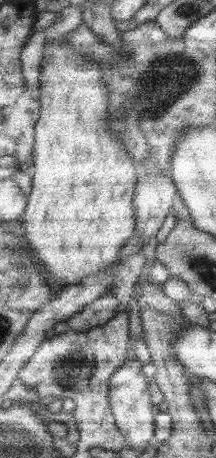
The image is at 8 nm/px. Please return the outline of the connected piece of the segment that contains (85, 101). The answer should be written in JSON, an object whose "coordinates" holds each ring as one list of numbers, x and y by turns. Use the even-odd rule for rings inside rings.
{"coordinates":[[64,36,56,42,48,42,42,52,40,64,40,118,34,124,34,160,32,160,32,188,30,204,26,204,26,216,22,218,22,232,28,248,32,250,36,262,44,268,42,278,52,278,58,284,80,284,88,276,106,272,112,268,122,246,134,236,134,210,132,196,136,188,136,164,128,156,128,148,120,140,116,142,106,126,106,104,108,96,104,90,104,80,100,66,92,60,84,60,78,50,74,50]]}

